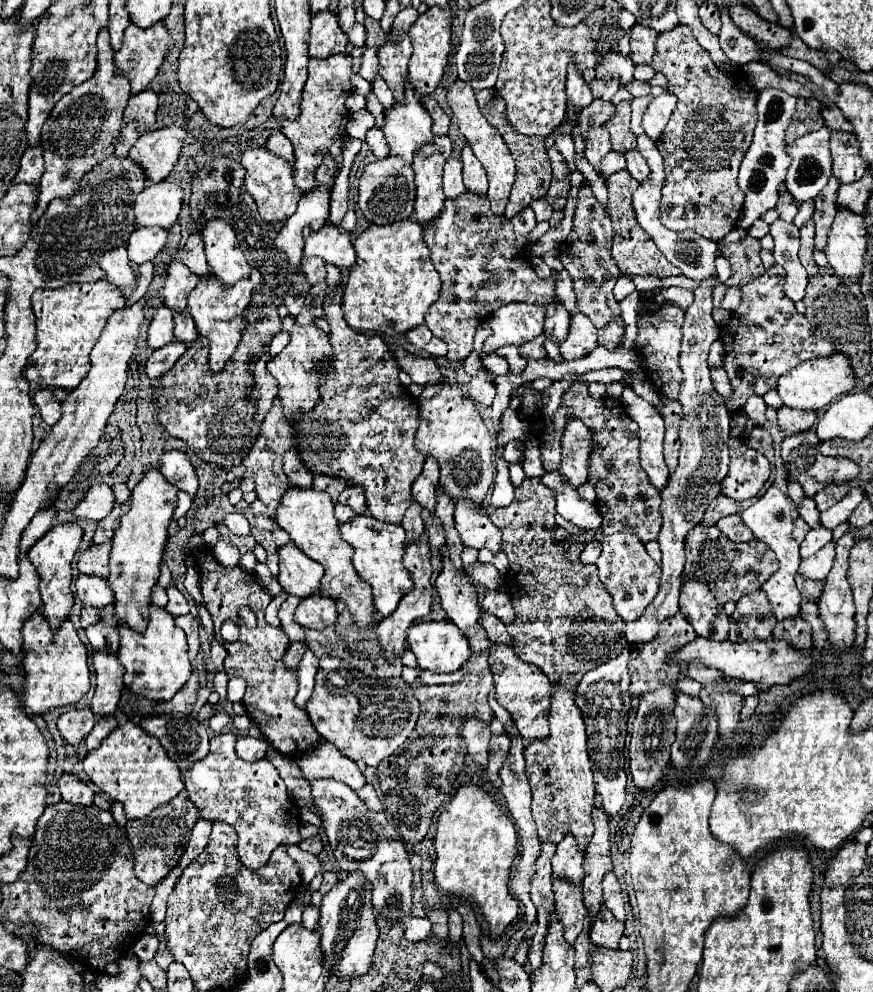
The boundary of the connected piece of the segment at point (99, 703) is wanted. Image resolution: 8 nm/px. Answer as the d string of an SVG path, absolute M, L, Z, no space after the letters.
M93 653L93 667L97 675L97 689L91 701L91 711L97 717L115 713L123 695L123 671L117 653Z

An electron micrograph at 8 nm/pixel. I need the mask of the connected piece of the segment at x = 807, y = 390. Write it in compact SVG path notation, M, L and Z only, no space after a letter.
M835 353L835 355L829 355L829 357L809 359L805 363L797 365L795 369L791 369L789 373L781 375L777 391L779 391L779 397L783 399L783 403L787 407L821 411L823 407L833 403L837 397L849 393L853 387L855 387L855 373L853 373L849 359L841 353Z

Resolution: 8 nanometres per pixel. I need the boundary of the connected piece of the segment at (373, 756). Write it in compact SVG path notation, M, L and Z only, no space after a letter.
M323 655L319 659L315 689L307 703L307 715L321 739L333 743L341 755L377 767L415 729L419 701L413 687L401 677L373 679L349 667L343 659Z

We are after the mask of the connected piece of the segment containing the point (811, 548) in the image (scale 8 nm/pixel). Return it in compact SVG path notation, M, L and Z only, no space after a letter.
M823 525L821 527L817 527L817 529L811 529L807 535L805 535L805 539L803 539L803 543L801 543L801 557L805 559L805 557L811 557L813 553L817 553L821 547L825 547L827 543L831 543L831 531L829 529L825 529Z

